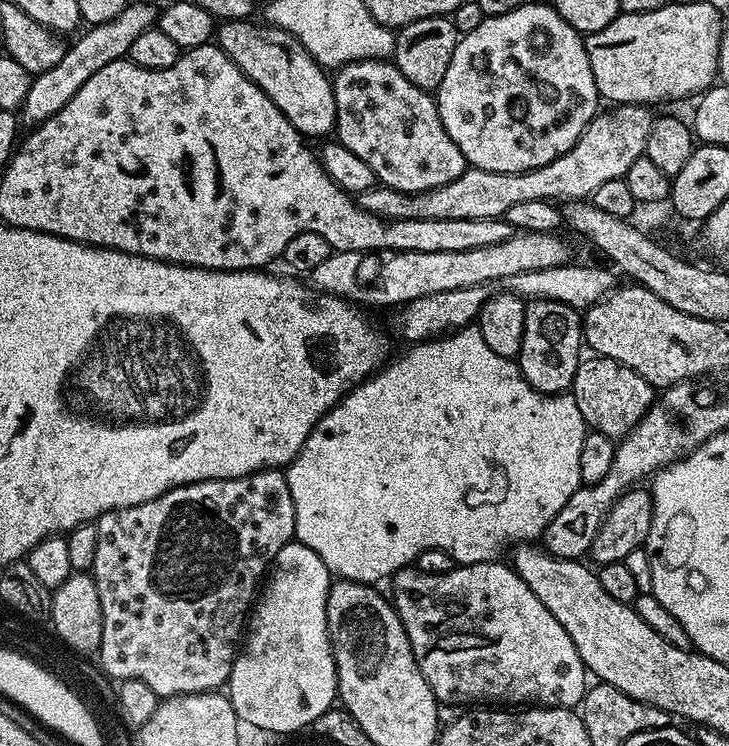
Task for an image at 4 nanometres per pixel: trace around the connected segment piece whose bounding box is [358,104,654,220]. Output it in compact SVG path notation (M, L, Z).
M617 104L609 109L609 112L597 111L596 117L586 126L586 130L582 130L578 142L574 142L574 146L570 146L570 150L566 150L566 154L554 158L554 162L550 162L546 166L538 166L528 172L516 173L496 173L468 166L465 167L461 176L454 178L454 182L446 182L446 186L435 188L430 192L409 194L398 192L393 188L377 186L359 193L358 203L370 214L389 220L445 220L446 218L490 218L495 220L503 218L506 210L510 210L510 206L514 206L517 202L527 202L534 198L553 202L588 200L598 190L598 186L603 186L611 180L624 179L630 166L634 166L638 157L644 155L646 138L652 129L654 113L652 113L651 107L643 104Z

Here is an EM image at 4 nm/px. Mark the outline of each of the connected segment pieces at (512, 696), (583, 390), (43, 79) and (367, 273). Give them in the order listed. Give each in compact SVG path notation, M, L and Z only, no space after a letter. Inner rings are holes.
M489 562L486 564L466 564L457 566L452 572L446 574L426 574L412 566L401 567L395 576L391 577L391 595L394 597L396 613L400 615L402 626L410 638L410 646L414 650L414 658L418 662L418 670L422 670L422 678L430 682L430 690L436 696L441 705L444 704L468 704L464 706L543 706L545 708L570 708L575 709L584 699L584 693L590 684L590 676L584 667L582 658L570 642L570 634L562 630L562 622L538 602L538 594L526 586L526 582L520 580L520 575L507 563Z
M593 355L592 360L581 359L574 374L570 394L591 431L613 438L623 438L648 413L654 399L654 388L634 370L622 366L607 356Z
M130 2L124 7L122 14L118 14L118 18L85 27L75 37L77 40L65 47L62 62L58 62L58 66L50 66L50 70L33 75L30 91L26 93L26 102L18 113L19 119L23 123L25 120L32 124L28 126L38 126L58 114L58 110L62 110L62 106L66 106L66 102L70 102L70 98L74 98L74 94L78 94L78 90L82 90L86 81L94 78L94 74L98 74L102 66L110 66L110 62L125 59L130 46L134 46L138 39L138 34L146 34L146 30L153 28L157 20L158 8L154 5Z
M532 232L514 234L511 239L501 244L495 244L494 246L488 246L486 248L479 248L478 250L458 250L457 252L394 252L391 250L377 250L374 252L338 252L333 251L330 258L326 258L326 262L322 262L322 266L318 266L318 270L314 270L310 274L310 284L317 293L325 296L337 296L339 300L346 300L356 306L363 306L368 308L392 308L397 306L403 306L411 302L411 300L417 300L423 296L429 296L430 294L438 294L442 290L458 290L459 288L479 288L481 286L491 285L491 280L500 280L500 282L507 281L509 276L514 274L522 274L523 272L529 272L530 270L550 270L550 266L562 266L569 263L573 259L572 252L568 249L568 244L563 240L563 235L553 234L547 232L546 234L533 234Z

